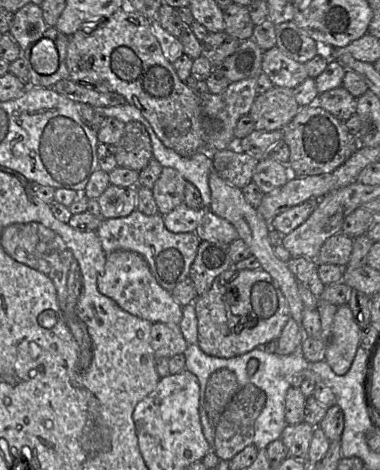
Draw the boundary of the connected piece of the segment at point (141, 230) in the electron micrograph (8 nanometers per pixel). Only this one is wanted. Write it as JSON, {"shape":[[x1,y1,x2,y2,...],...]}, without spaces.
{"shape":[[137,209,126,217,102,219,96,232,106,254,114,251,131,251,141,255,158,284,170,293,177,284,189,276,201,241,195,232,170,232,165,227,163,215,160,213,146,215]]}

